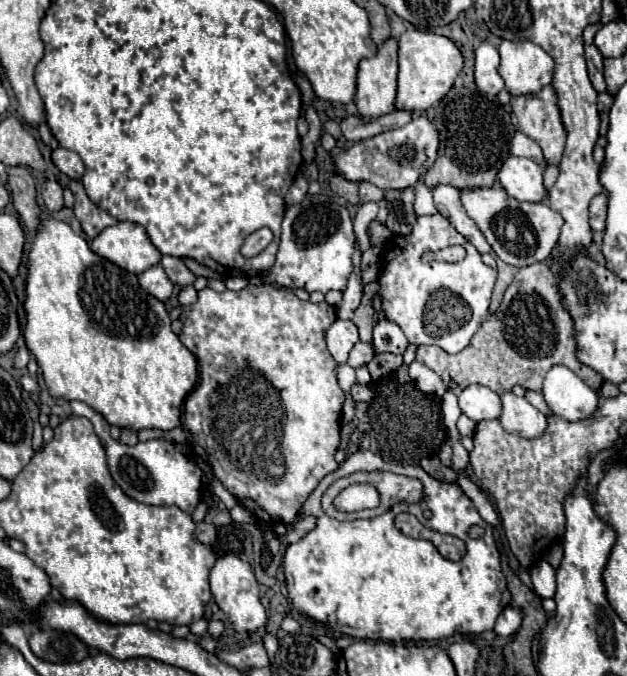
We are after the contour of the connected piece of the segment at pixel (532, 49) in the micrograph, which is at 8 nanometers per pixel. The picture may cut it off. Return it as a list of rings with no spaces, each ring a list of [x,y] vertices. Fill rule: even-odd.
[[[530,40],[500,44],[500,74],[506,82],[506,90],[512,96],[534,94],[542,86],[552,82],[554,58]]]

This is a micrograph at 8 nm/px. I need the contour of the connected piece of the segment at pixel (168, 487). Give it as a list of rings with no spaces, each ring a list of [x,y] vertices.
[[[70,402],[70,416],[82,416],[92,422],[94,432],[104,444],[110,474],[114,482],[124,490],[124,494],[148,506],[178,506],[188,514],[198,506],[202,471],[196,462],[186,456],[186,448],[182,444],[166,440],[148,440],[148,442],[138,442],[136,446],[120,444],[118,440],[112,440],[110,426],[106,424],[106,420],[98,412],[88,408],[84,402]]]

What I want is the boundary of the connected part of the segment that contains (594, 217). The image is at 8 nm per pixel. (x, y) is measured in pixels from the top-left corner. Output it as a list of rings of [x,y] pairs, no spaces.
[[[598,194],[590,202],[590,226],[594,232],[604,232],[604,226],[606,226],[606,194]]]

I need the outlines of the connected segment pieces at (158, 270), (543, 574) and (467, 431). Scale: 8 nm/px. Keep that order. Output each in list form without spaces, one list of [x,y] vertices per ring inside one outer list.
[[[160,264],[148,268],[138,278],[140,278],[140,286],[144,290],[148,290],[152,296],[156,296],[158,300],[164,302],[164,300],[168,300],[172,296],[174,284],[168,280],[168,276],[166,276],[166,272],[164,272],[164,268]]]
[[[536,564],[530,570],[536,592],[542,598],[552,598],[556,594],[556,570],[550,564]]]
[[[462,414],[462,416],[458,418],[458,424],[456,424],[456,426],[458,426],[458,432],[460,432],[460,436],[464,438],[464,436],[472,436],[472,434],[474,434],[476,422],[474,422],[474,420],[470,420],[468,416],[464,416],[464,414]]]

